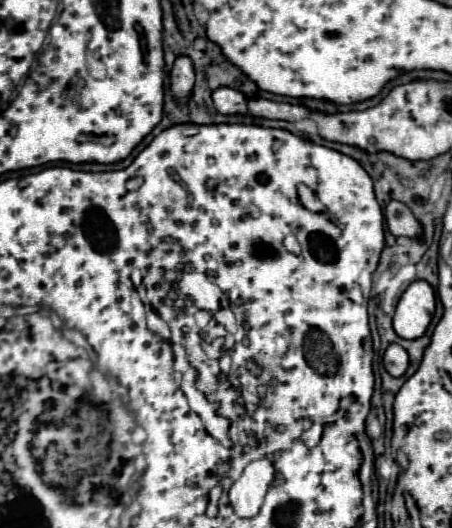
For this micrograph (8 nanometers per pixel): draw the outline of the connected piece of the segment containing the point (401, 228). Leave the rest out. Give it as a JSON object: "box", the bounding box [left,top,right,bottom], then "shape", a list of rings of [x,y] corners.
{"box":[385,201,421,237],"shape":[[[391,201],[385,207],[385,223],[391,233],[405,235],[405,237],[417,237],[421,233],[421,225],[415,219],[415,215],[405,207],[401,201]]]}

